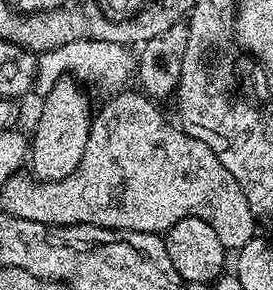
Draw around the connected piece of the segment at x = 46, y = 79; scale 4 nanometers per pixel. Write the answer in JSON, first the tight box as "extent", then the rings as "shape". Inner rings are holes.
{"extent":[35,38,135,96],"shape":[[[80,38],[74,42],[63,44],[54,50],[44,51],[37,58],[37,81],[35,83],[36,93],[44,96],[55,88],[59,79],[72,76],[78,83],[90,82],[101,90],[117,92],[126,85],[128,78],[132,79],[135,74],[135,58],[130,47],[111,44],[94,38]],[[122,85],[122,86],[121,86]]]}

